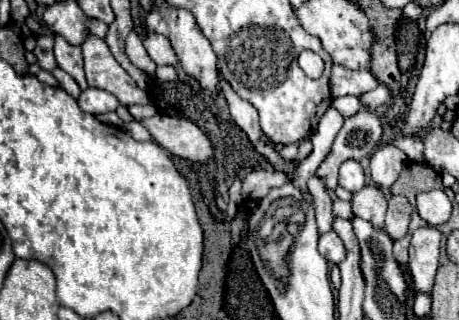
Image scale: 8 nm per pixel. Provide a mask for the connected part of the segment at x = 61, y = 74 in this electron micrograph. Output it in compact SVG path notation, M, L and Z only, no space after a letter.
M56 67L56 69L52 71L52 75L60 81L60 87L64 87L64 91L68 91L74 99L78 99L78 97L80 97L80 93L82 93L82 91L80 91L78 83L76 83L76 81L66 73L66 71L62 71L62 69L58 69L58 67Z

